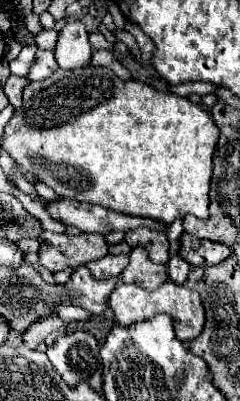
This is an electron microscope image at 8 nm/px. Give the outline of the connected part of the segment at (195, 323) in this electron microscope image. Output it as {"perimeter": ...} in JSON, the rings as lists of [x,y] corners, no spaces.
{"perimeter":[[[167,278],[165,284],[161,284],[153,292],[145,290],[141,286],[133,286],[133,284],[121,284],[109,296],[109,306],[111,306],[117,322],[123,324],[123,326],[165,312],[173,318],[175,334],[181,342],[197,338],[197,334],[201,334],[203,324],[205,324],[205,308],[203,308],[203,302],[201,302],[201,296],[197,294],[197,290],[189,290],[187,286],[177,286],[177,284],[169,282],[169,278]]]}

